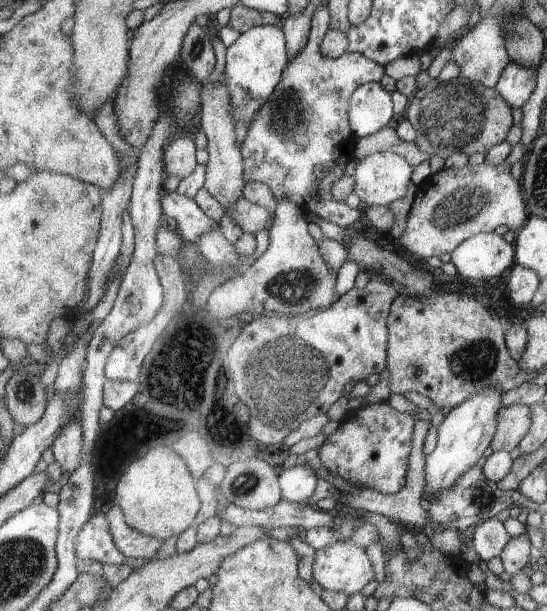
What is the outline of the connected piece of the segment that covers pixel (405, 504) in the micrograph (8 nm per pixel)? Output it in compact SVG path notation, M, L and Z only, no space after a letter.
M418 419L415 425L415 432L412 440L412 453L410 454L409 470L407 475L407 484L404 486L402 491L395 494L385 494L380 493L376 490L362 490L356 494L339 492L335 489L332 484L326 482L326 479L319 479L317 488L315 489L314 495L306 500L310 506L316 506L316 504L321 499L326 499L334 497L336 501L344 503L344 505L349 505L352 509L363 510L365 512L372 512L377 514L385 515L390 517L394 521L400 521L402 525L412 525L412 527L426 527L430 523L430 517L428 517L428 511L426 511L423 505L423 500L425 497L424 488L427 484L425 465L427 462L427 455L424 453L424 443L426 441L426 436L428 431L431 429L432 422L430 420Z

